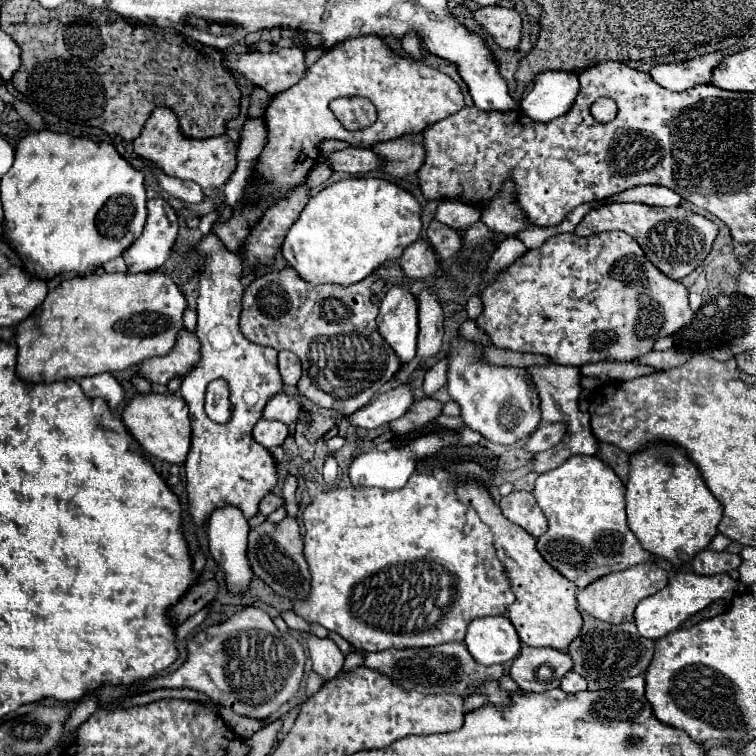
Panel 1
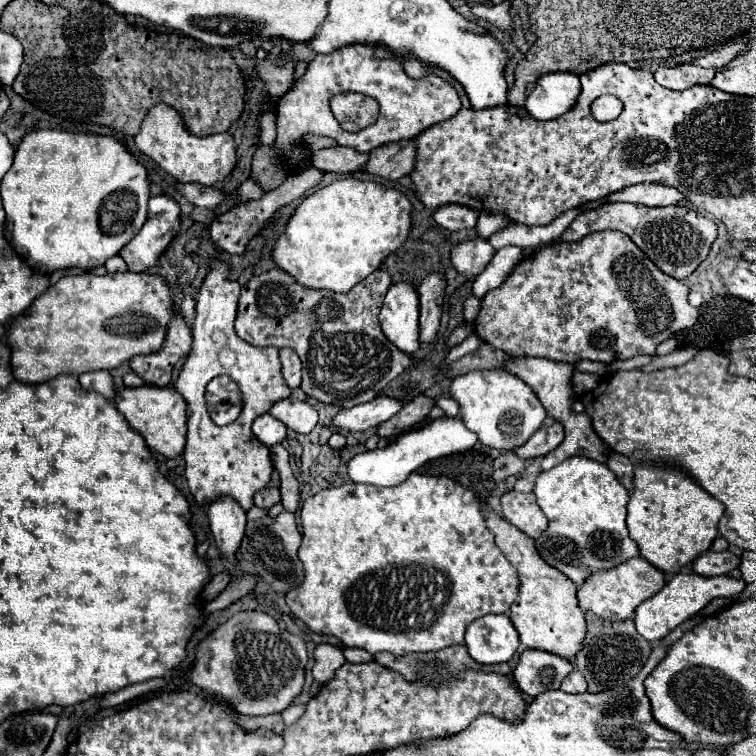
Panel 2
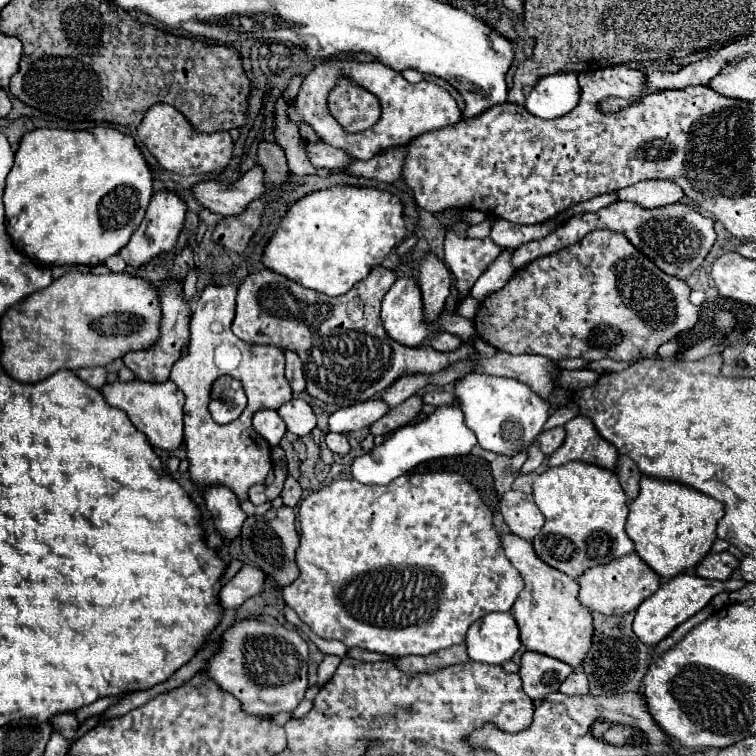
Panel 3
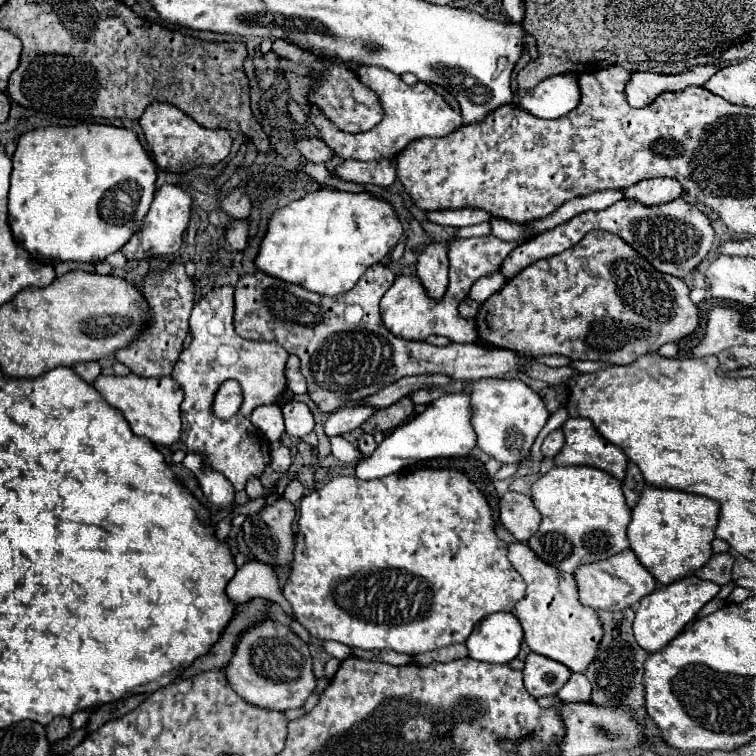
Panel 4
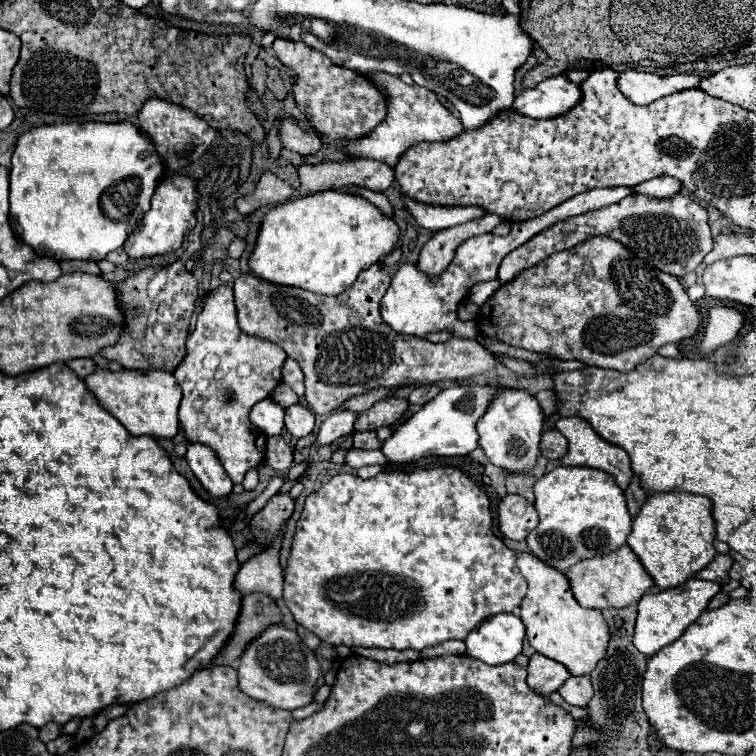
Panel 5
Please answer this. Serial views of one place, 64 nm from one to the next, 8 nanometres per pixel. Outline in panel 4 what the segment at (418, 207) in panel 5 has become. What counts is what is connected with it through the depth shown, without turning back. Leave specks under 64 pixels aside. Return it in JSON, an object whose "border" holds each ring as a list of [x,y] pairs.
{"border":[[[460,208],[460,210],[442,210],[442,212],[428,212],[430,222],[442,224],[442,226],[474,226],[490,220],[490,214],[476,208]]]}

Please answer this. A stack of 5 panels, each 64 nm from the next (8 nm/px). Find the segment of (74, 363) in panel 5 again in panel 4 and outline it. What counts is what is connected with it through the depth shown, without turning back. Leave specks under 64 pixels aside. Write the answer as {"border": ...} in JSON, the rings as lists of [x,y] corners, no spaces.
{"border":[[[82,362],[82,364],[76,364],[74,366],[74,372],[82,378],[82,380],[86,380],[88,384],[94,384],[94,380],[100,376],[100,366],[96,364],[96,362]]]}

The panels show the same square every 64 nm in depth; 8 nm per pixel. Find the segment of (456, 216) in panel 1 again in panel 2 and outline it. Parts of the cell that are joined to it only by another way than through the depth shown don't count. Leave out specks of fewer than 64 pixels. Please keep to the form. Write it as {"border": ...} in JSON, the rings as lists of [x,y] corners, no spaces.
{"border":[[[446,204],[434,212],[434,222],[448,232],[474,228],[476,220],[478,220],[478,214],[474,214],[472,208],[466,208],[462,204]]]}

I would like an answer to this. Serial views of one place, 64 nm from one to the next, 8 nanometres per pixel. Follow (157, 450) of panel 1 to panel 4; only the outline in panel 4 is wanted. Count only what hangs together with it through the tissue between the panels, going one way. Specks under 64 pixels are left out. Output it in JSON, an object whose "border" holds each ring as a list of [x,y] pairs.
{"border":[[[136,374],[100,376],[100,380],[94,382],[94,388],[102,394],[102,398],[112,408],[118,408],[124,414],[124,418],[128,420],[134,434],[146,436],[150,442],[160,444],[160,446],[172,446],[180,440],[180,432],[182,432],[180,404],[184,400],[184,394],[174,378],[170,378],[170,376],[140,378]]]}

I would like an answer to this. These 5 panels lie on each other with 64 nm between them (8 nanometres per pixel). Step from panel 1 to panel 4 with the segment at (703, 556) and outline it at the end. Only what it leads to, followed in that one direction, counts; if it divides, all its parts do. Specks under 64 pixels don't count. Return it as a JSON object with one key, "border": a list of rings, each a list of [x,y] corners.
{"border":[[[714,554],[698,572],[696,576],[702,580],[712,580],[720,586],[728,584],[732,580],[732,564],[734,558],[730,554]]]}

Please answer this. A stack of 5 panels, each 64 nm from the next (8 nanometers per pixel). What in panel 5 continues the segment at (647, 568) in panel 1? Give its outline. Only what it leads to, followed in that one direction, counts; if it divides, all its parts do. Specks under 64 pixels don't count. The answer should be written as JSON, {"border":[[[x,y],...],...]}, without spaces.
{"border":[[[630,546],[618,548],[608,556],[582,560],[580,564],[574,564],[574,568],[566,572],[566,576],[570,580],[570,586],[578,604],[584,608],[596,608],[596,610],[624,608],[624,606],[636,604],[646,592],[654,588],[652,576],[644,570],[644,566],[640,564],[640,560],[636,558]]]}

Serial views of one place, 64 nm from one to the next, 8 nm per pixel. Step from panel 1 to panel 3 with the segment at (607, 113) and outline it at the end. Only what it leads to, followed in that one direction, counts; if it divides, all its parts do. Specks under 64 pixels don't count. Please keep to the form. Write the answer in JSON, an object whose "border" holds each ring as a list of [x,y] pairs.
{"border":[[[607,98],[600,103],[600,109],[604,113],[617,112],[629,105],[630,102],[628,102],[628,100],[623,100],[620,98]]]}

